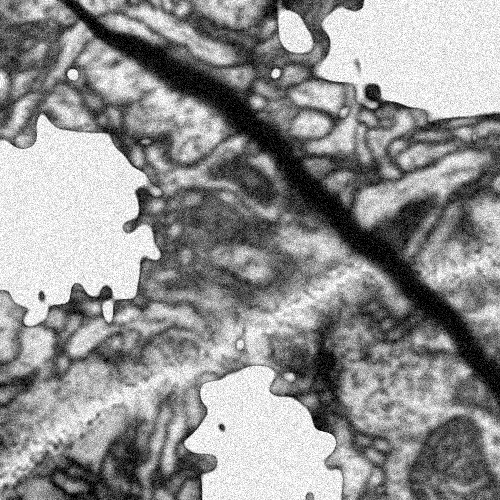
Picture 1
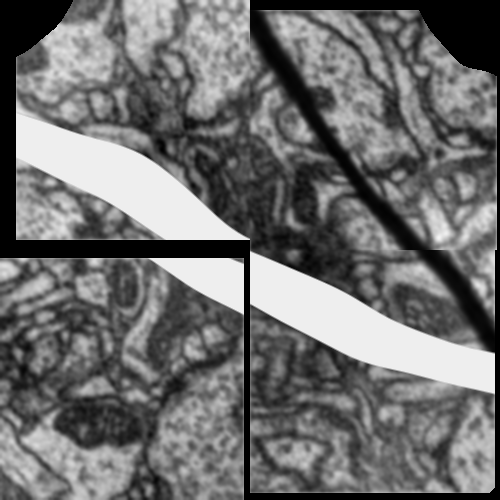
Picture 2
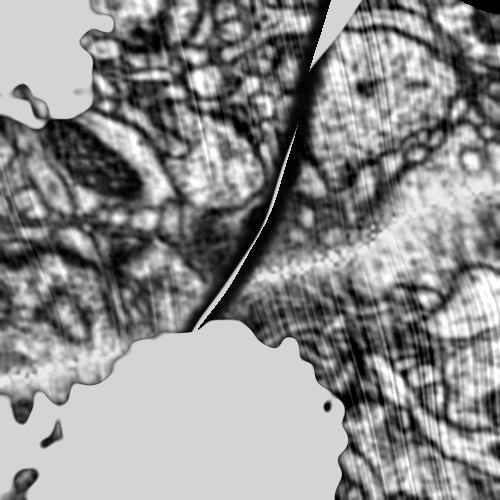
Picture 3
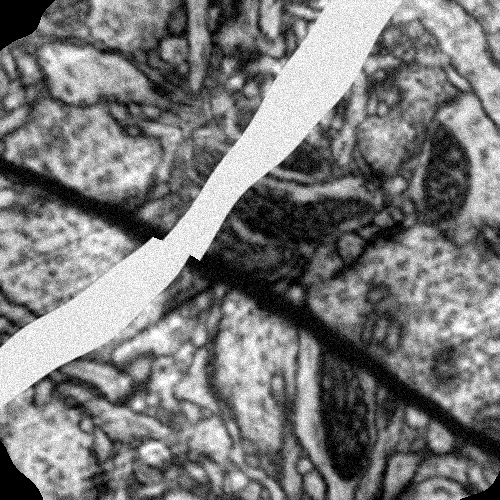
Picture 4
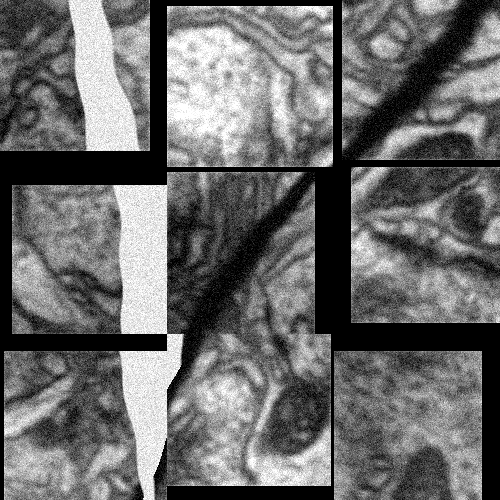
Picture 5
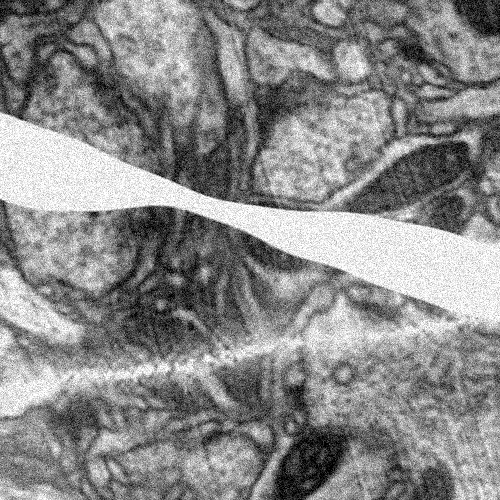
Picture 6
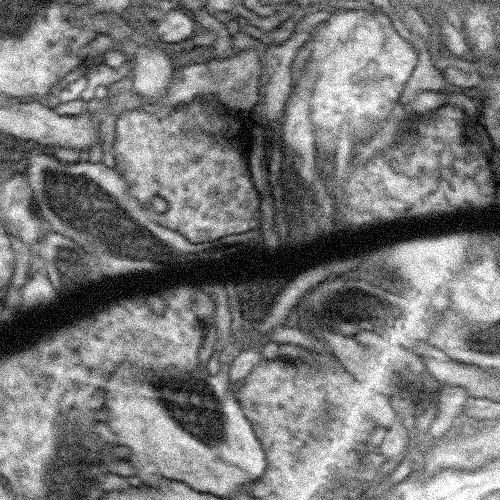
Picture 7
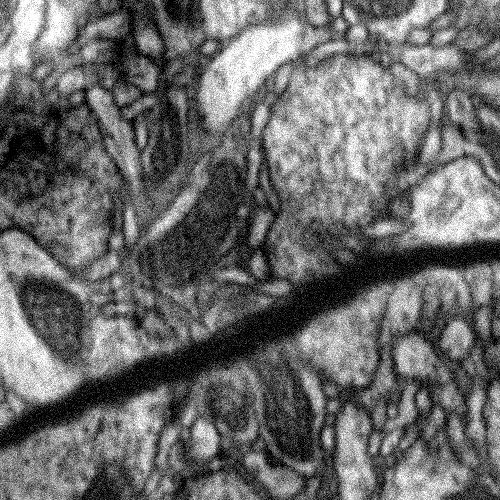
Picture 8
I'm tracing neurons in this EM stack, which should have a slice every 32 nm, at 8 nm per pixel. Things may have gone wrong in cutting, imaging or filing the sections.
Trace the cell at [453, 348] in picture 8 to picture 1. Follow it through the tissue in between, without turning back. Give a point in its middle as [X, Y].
[291, 75]

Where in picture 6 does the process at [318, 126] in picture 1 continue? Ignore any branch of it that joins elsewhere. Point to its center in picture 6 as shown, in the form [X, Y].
[350, 60]

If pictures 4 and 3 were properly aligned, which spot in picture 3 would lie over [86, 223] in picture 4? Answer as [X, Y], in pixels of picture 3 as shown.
[374, 132]

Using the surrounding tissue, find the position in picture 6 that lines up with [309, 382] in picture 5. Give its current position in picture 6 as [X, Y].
[325, 434]

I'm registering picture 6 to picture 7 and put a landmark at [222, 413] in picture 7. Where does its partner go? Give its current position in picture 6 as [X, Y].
[282, 471]

